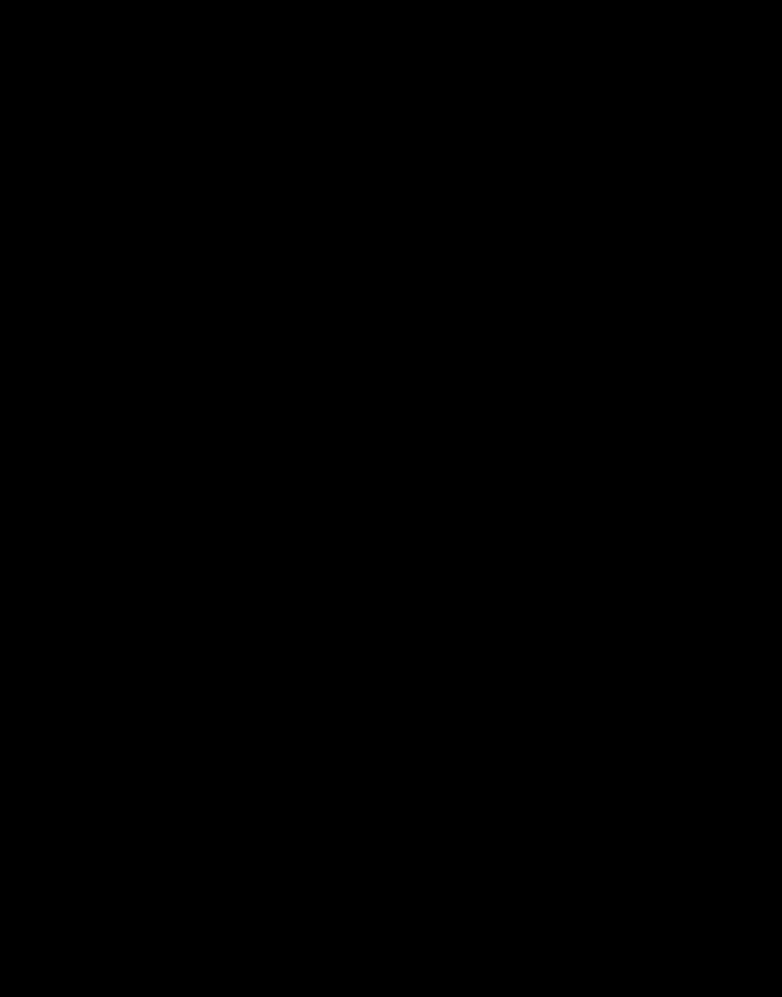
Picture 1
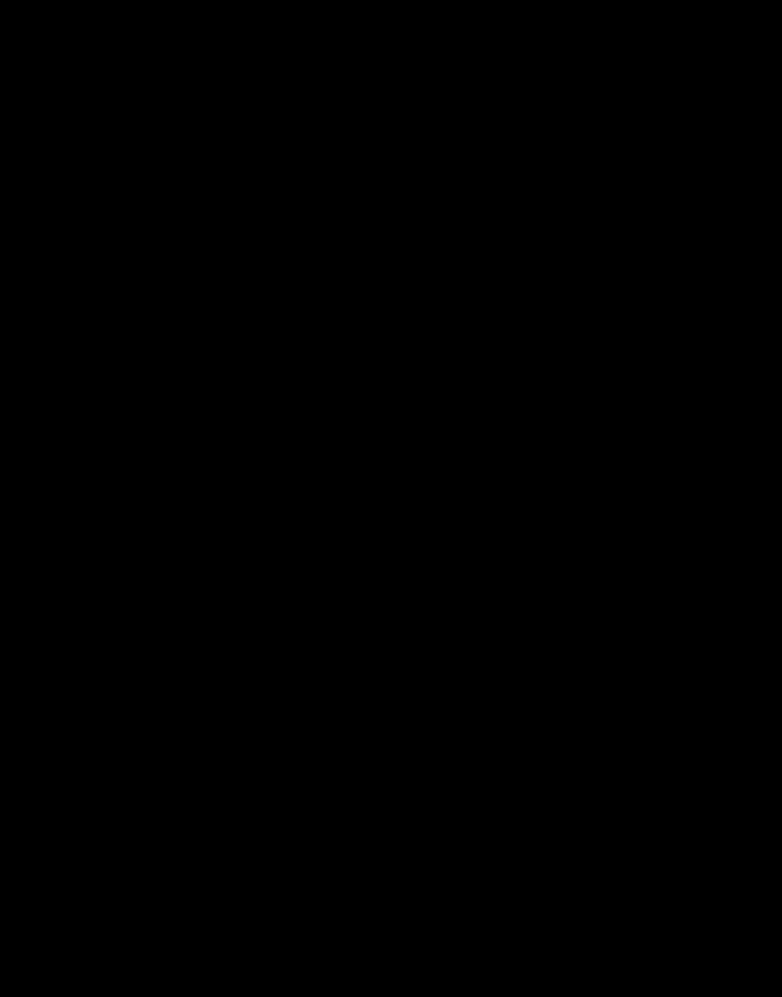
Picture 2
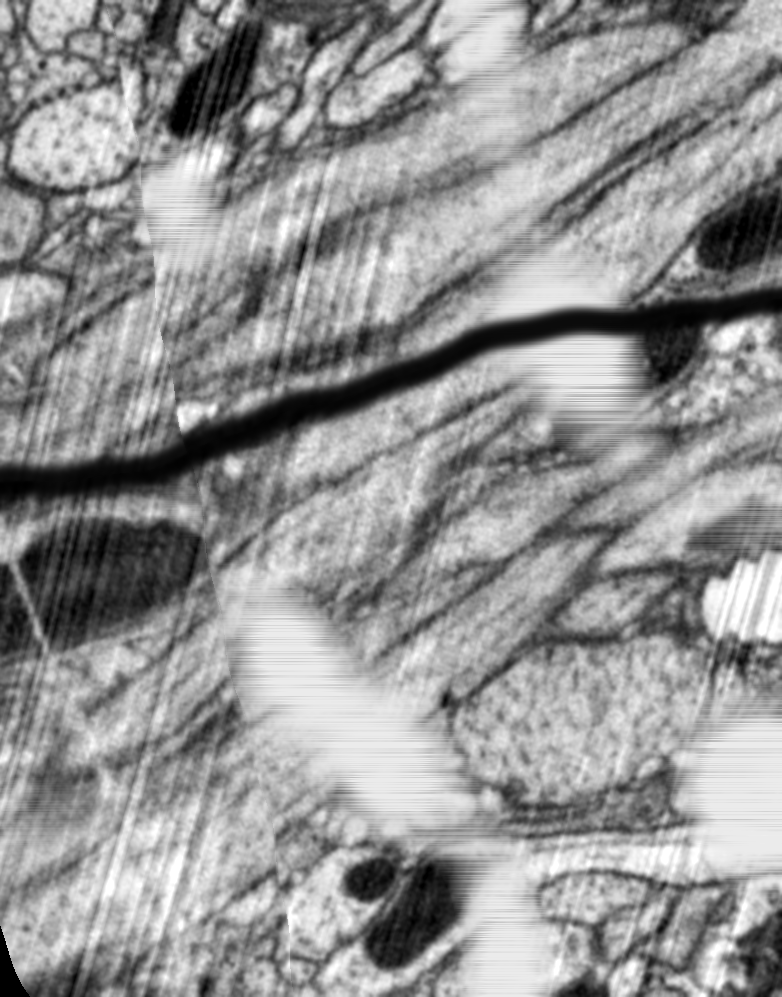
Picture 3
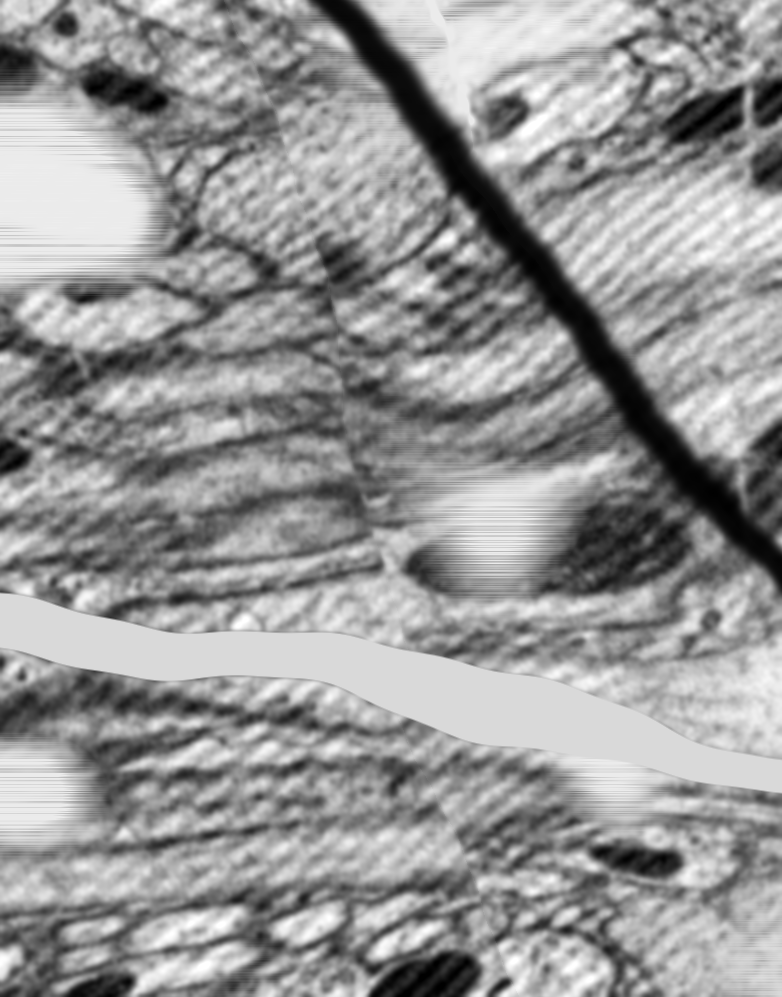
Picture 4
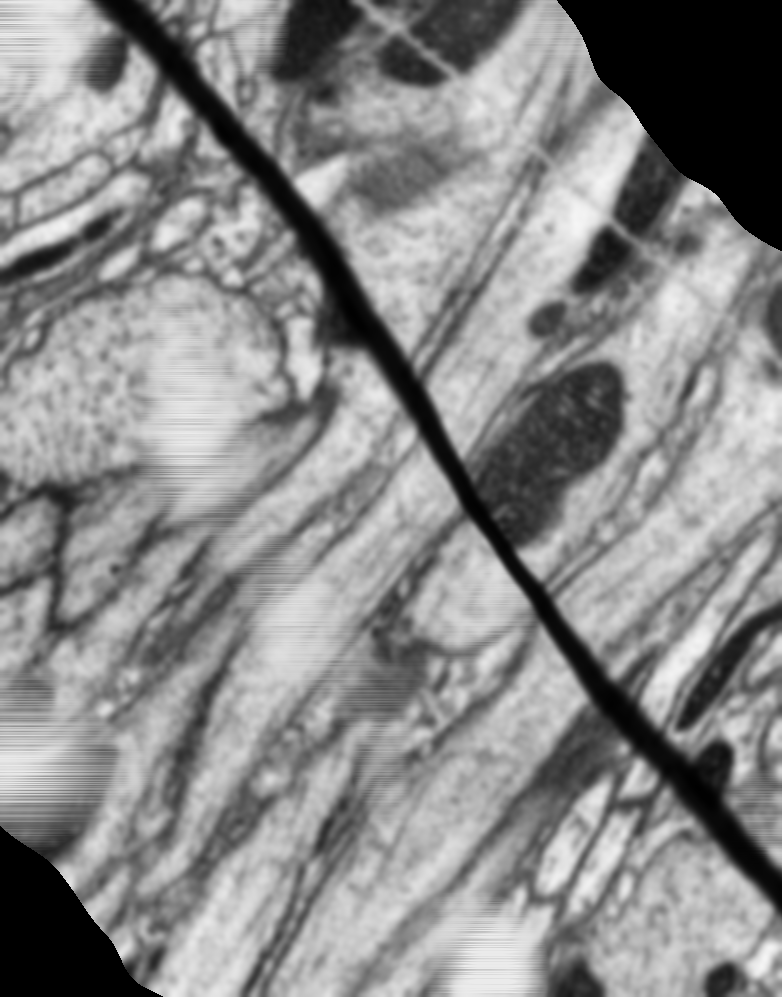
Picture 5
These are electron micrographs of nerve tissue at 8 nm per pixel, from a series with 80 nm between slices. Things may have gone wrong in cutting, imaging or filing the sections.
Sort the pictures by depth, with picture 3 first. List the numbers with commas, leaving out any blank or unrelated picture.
3, 4, 5

